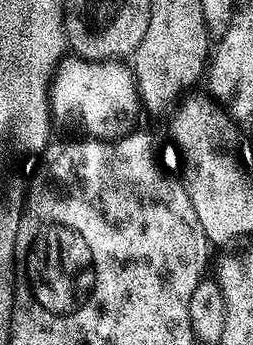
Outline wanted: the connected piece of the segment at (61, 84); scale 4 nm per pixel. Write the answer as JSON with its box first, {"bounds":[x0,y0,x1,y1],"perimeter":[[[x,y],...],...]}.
{"bounds":[54,56,140,140],"perimeter":[[[77,56],[63,57],[58,64],[54,78],[54,98],[56,106],[67,110],[80,125],[86,129],[85,133],[95,140],[117,140],[126,137],[135,129],[134,121],[140,111],[140,99],[138,87],[134,81],[134,75],[129,69],[126,70],[121,61],[113,62],[86,62]]]}

